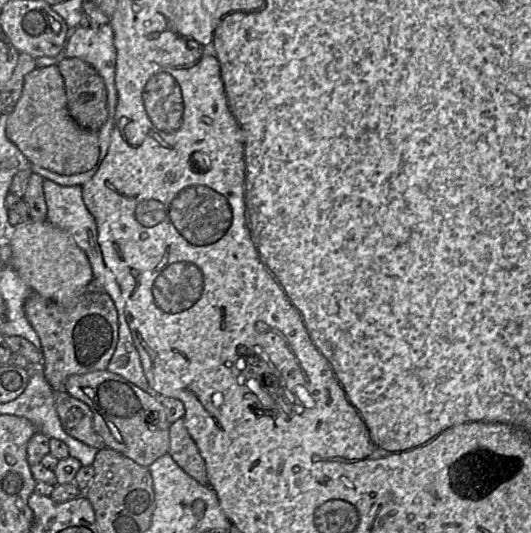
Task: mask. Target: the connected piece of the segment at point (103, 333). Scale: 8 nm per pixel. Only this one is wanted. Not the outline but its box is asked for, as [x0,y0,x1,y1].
[24,279,118,392]

